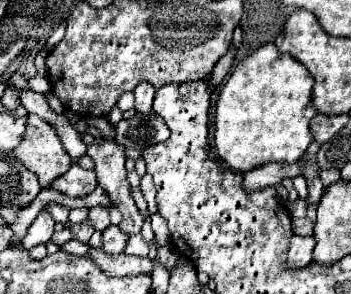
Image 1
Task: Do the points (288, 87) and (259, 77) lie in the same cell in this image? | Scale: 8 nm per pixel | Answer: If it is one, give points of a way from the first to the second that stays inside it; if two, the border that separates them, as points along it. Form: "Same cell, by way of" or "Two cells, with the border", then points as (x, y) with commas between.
Same cell, by way of (274, 86)

